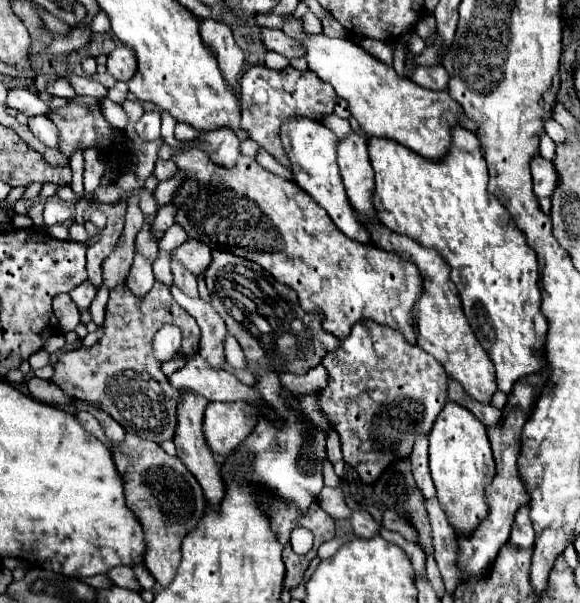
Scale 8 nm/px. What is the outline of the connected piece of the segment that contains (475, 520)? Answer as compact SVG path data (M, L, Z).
M447 402L429 432L429 468L437 498L449 512L449 522L459 534L469 534L485 518L485 488L493 480L493 456L485 424L457 402Z

